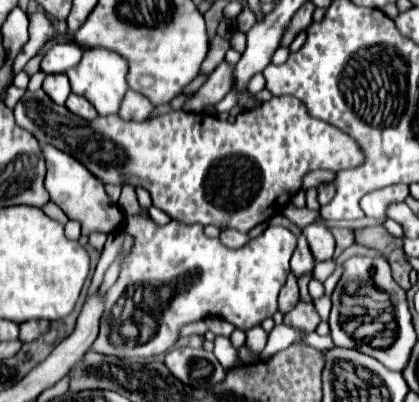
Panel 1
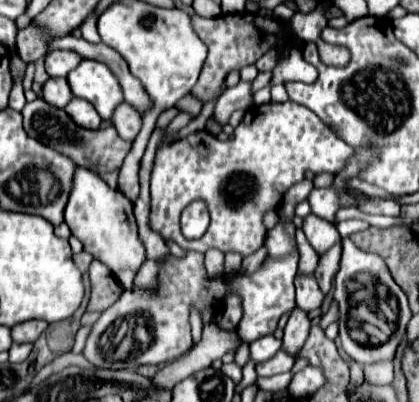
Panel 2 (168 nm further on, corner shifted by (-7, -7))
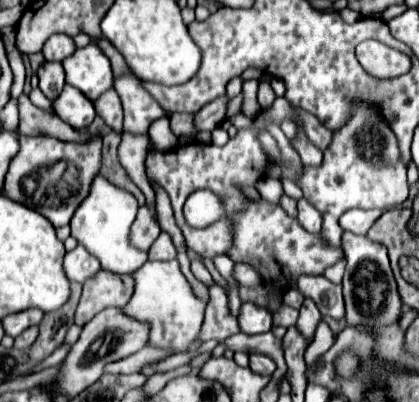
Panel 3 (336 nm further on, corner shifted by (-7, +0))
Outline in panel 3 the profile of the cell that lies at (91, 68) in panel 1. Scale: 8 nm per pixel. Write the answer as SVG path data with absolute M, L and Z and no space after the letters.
M94 42L76 48L62 64L66 70L66 84L78 88L88 100L96 100L102 92L112 88L110 60Z

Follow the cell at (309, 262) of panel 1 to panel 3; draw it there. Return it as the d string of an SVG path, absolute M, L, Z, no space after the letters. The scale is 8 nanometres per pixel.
M306 298L306 302L300 308L300 316L296 320L296 328L308 342L314 340L314 332L316 332L320 320L322 320L322 314L318 312L316 304L310 298Z

